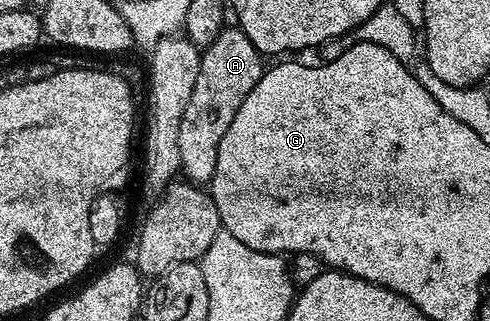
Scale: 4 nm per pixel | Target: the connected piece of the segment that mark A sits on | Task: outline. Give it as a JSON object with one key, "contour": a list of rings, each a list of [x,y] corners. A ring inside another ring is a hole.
{"contour":[[[226,27],[209,45],[204,46],[199,63],[199,75],[195,75],[195,88],[187,99],[187,111],[183,111],[183,123],[179,123],[179,159],[184,180],[198,186],[210,184],[215,175],[217,148],[235,119],[235,111],[243,107],[243,99],[251,95],[255,83],[263,72],[263,55],[247,39],[242,29]]]}

